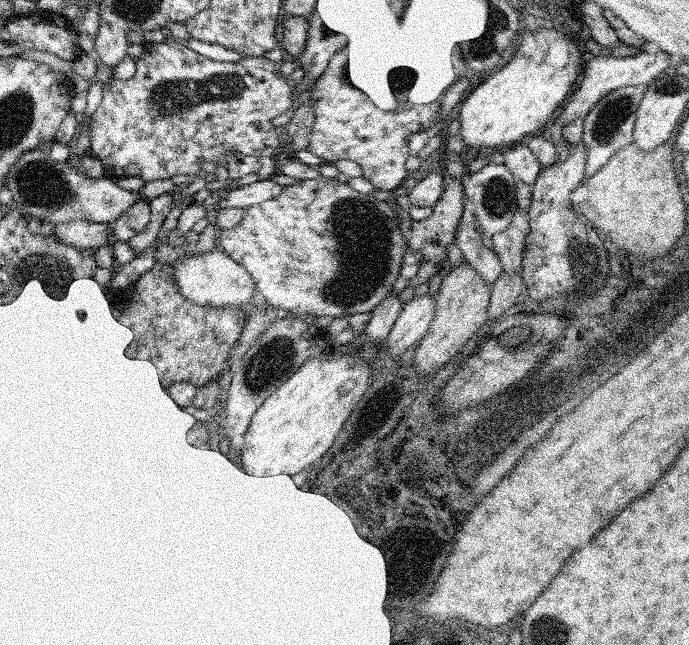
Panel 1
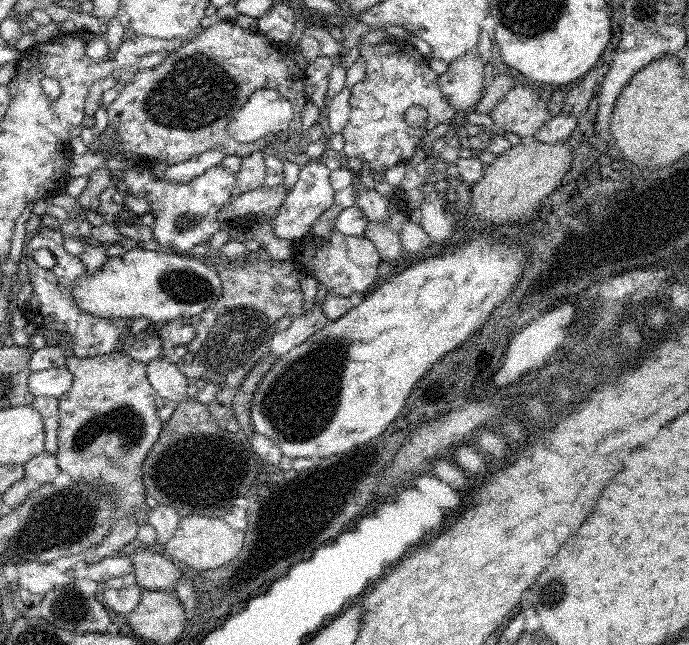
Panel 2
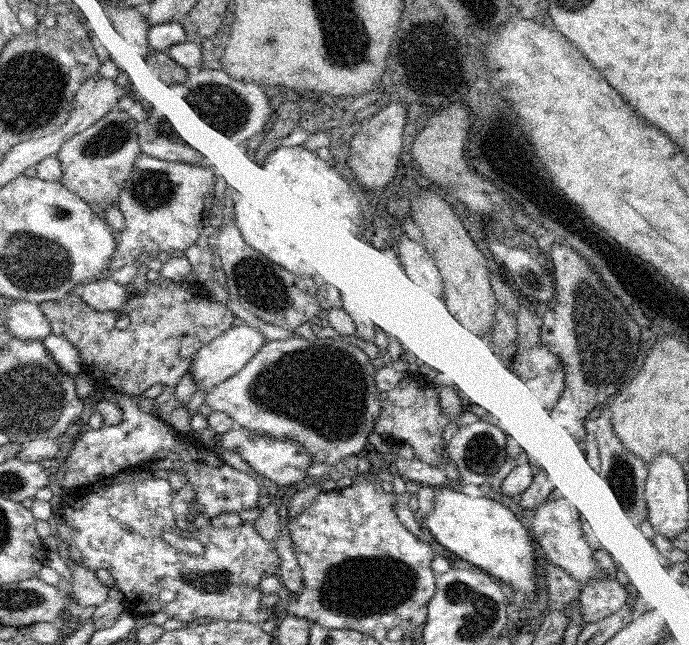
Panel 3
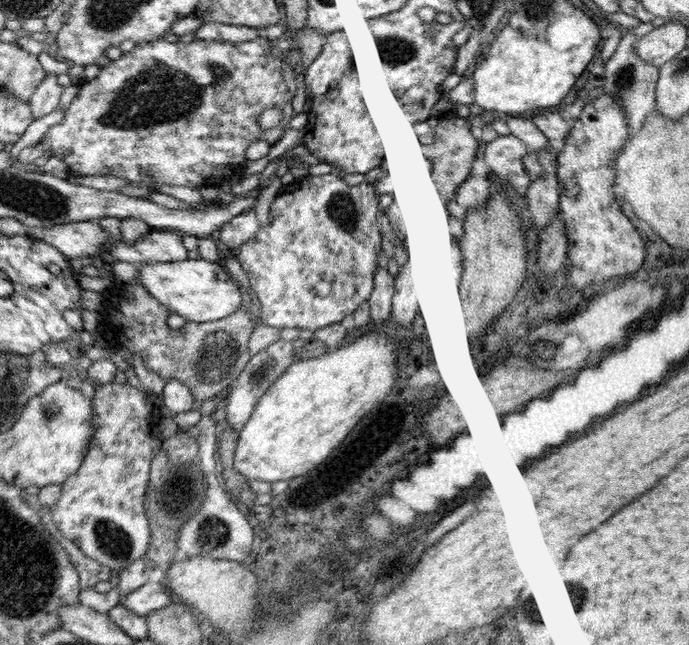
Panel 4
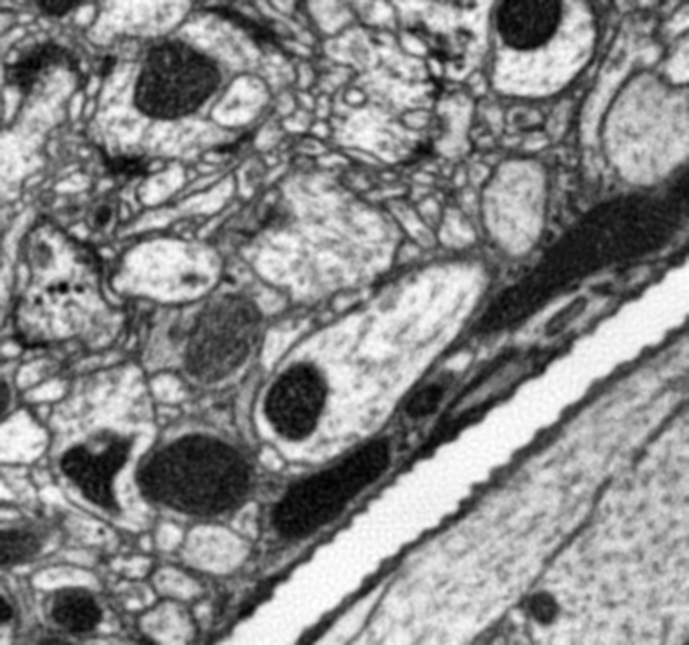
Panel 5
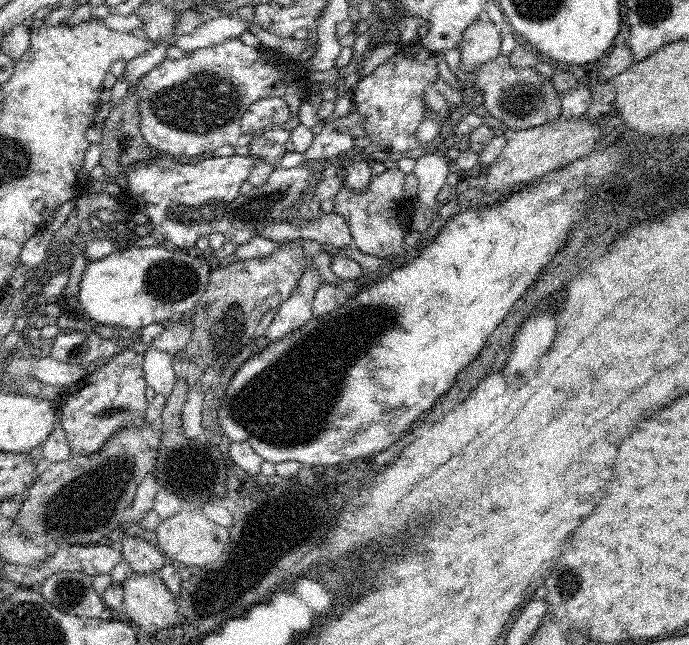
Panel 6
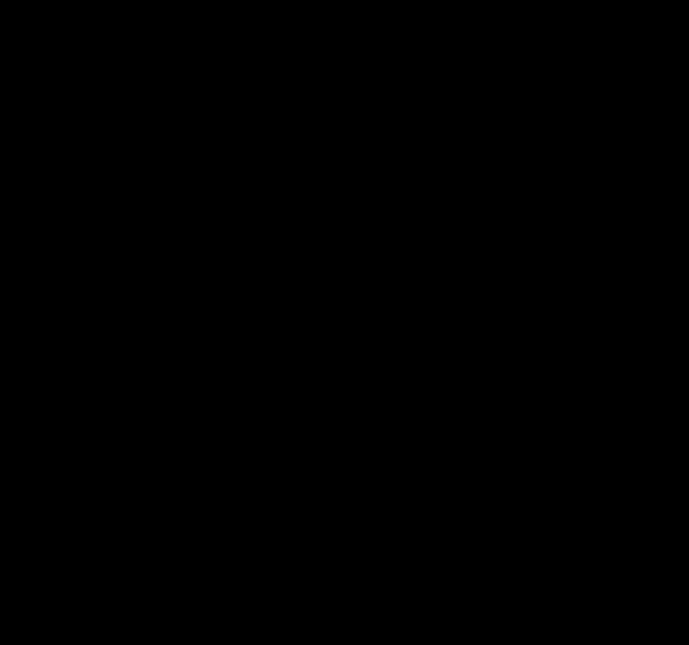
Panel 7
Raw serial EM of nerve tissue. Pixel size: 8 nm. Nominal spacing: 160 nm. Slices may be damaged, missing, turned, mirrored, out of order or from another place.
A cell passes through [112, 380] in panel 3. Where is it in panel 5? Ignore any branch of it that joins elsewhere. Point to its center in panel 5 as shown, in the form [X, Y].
[220, 337]

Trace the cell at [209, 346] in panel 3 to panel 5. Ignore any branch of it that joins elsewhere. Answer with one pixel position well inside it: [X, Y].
[171, 272]

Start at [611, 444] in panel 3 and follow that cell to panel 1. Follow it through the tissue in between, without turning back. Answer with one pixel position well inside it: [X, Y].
[609, 126]

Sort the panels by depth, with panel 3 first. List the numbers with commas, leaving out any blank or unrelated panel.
3, 1, 4, 5, 2, 6

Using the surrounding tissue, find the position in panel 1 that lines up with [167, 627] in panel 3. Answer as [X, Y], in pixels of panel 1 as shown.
[176, 39]

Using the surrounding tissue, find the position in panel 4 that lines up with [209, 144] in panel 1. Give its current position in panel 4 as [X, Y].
[204, 147]

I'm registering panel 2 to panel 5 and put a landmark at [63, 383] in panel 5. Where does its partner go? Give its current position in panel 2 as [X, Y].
[74, 373]

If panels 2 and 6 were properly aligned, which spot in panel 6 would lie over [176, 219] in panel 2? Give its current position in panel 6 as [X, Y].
[179, 212]

